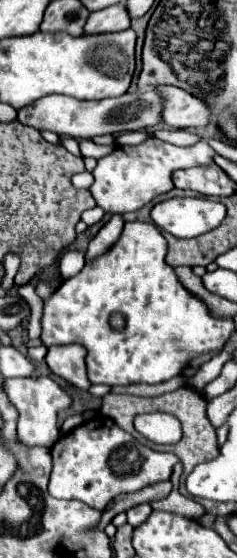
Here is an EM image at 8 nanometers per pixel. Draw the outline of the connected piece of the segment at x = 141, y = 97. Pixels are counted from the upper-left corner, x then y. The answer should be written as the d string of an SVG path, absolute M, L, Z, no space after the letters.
M152 91L146 93L126 93L116 99L102 99L102 101L78 101L66 95L46 95L24 109L18 109L18 121L34 127L38 131L52 131L60 137L74 137L74 139L90 139L94 135L116 135L124 131L136 131L144 127L152 127L160 121L160 97Z

